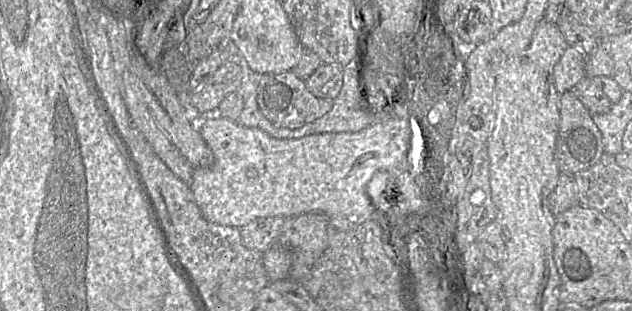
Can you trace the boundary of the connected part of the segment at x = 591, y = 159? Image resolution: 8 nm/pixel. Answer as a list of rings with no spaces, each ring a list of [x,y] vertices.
[[[573,91],[560,95],[560,127],[556,141],[556,162],[561,173],[576,175],[595,165],[602,157],[602,134],[591,113]]]

